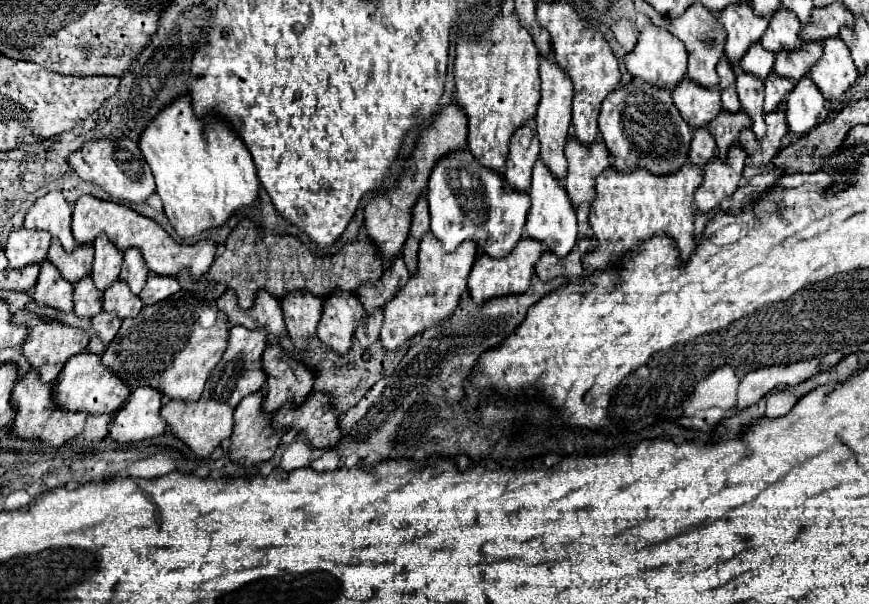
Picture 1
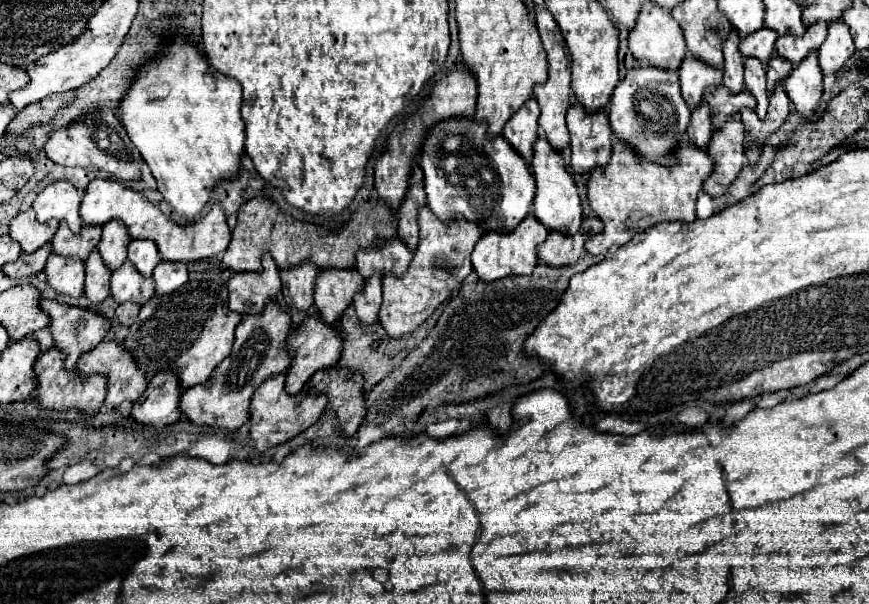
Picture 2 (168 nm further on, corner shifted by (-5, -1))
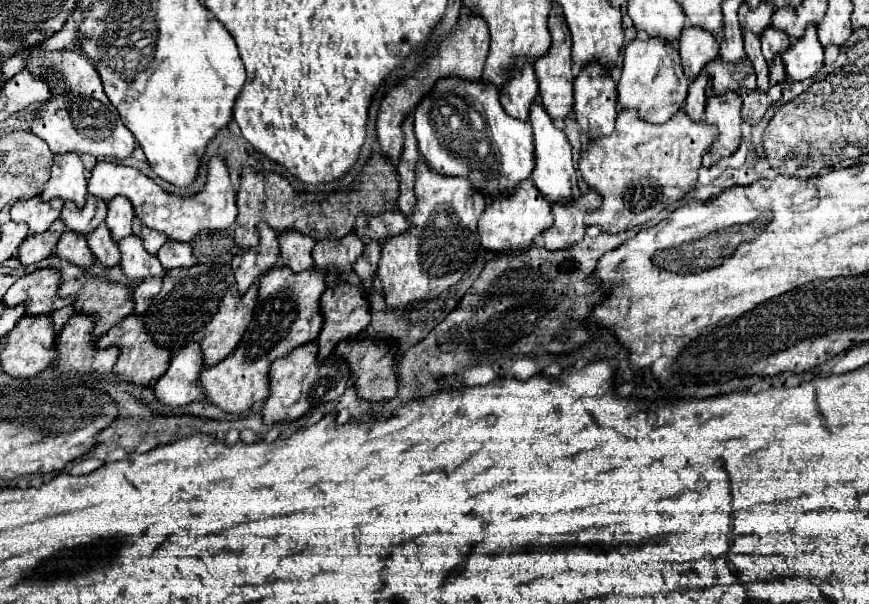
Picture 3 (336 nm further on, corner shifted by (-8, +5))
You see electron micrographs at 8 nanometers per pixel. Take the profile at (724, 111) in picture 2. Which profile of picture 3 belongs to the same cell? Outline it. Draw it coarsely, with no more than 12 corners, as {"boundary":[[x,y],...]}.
{"boundary":[[748,59],[706,65],[708,97],[756,89]]}

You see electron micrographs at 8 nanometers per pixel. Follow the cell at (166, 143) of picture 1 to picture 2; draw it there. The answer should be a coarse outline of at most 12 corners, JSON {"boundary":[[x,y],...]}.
{"boundary":[[177,39],[119,113],[159,193],[197,217],[237,173],[241,87]]}

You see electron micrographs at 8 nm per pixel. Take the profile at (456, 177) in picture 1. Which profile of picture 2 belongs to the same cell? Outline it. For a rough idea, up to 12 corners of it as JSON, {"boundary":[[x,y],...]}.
{"boundary":[[435,123],[419,165],[427,205],[511,231],[535,179],[503,135]]}

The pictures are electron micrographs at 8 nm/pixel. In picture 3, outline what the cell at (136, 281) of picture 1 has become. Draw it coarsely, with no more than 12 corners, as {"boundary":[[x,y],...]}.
{"boundary":[[142,227],[144,249],[156,255],[168,241],[164,233]]}

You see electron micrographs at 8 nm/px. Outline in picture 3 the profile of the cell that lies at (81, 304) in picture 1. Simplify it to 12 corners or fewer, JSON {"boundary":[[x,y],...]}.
{"boundary":[[102,223],[90,233],[88,247],[104,267],[120,263],[118,245]]}

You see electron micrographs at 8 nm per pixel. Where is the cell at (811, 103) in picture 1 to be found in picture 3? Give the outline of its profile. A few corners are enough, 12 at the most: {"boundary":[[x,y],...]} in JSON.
{"boundary":[[814,25],[782,53],[792,81],[822,69],[824,49]]}

